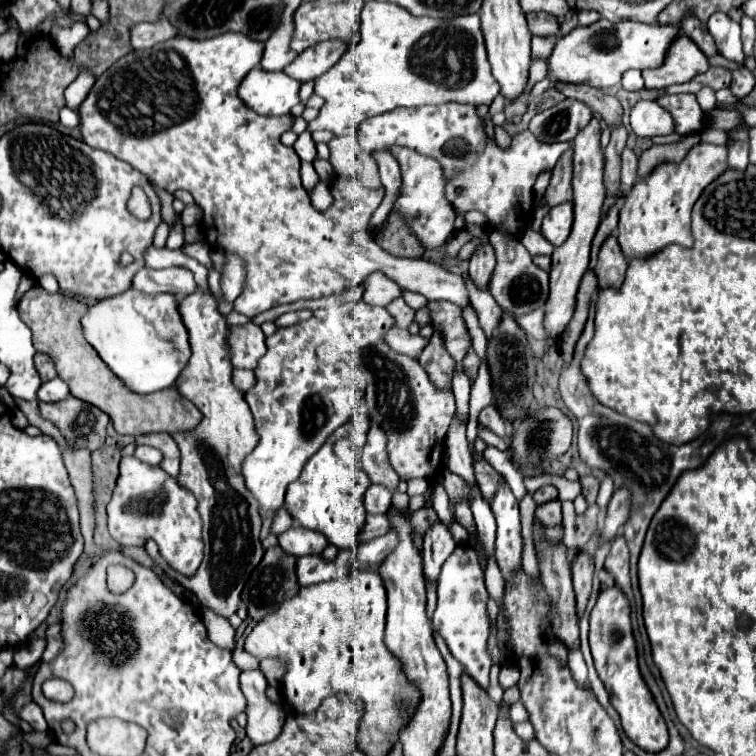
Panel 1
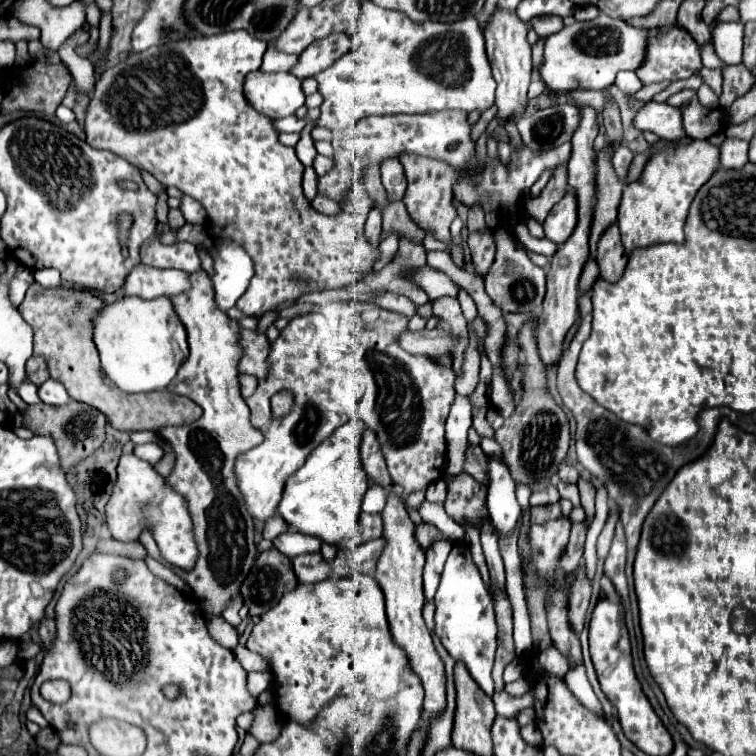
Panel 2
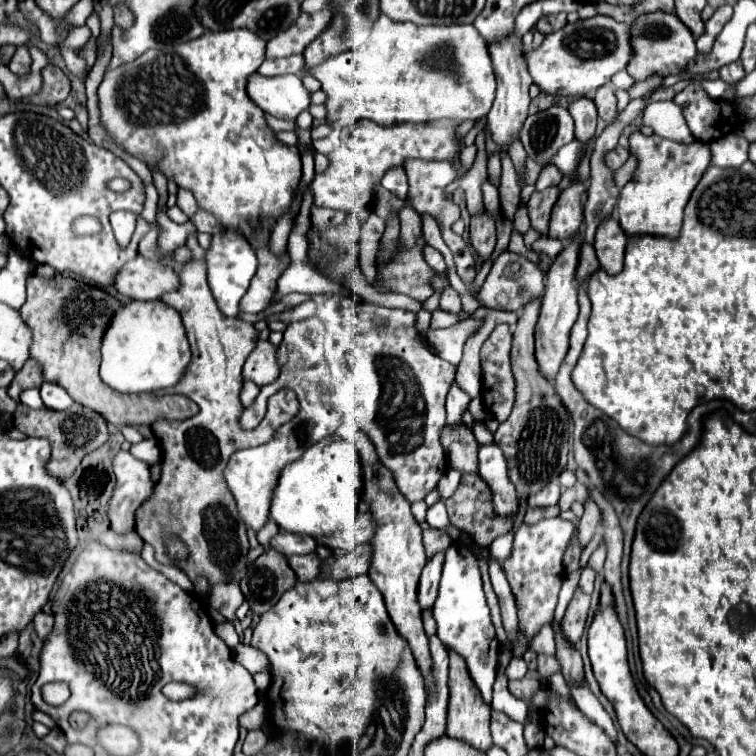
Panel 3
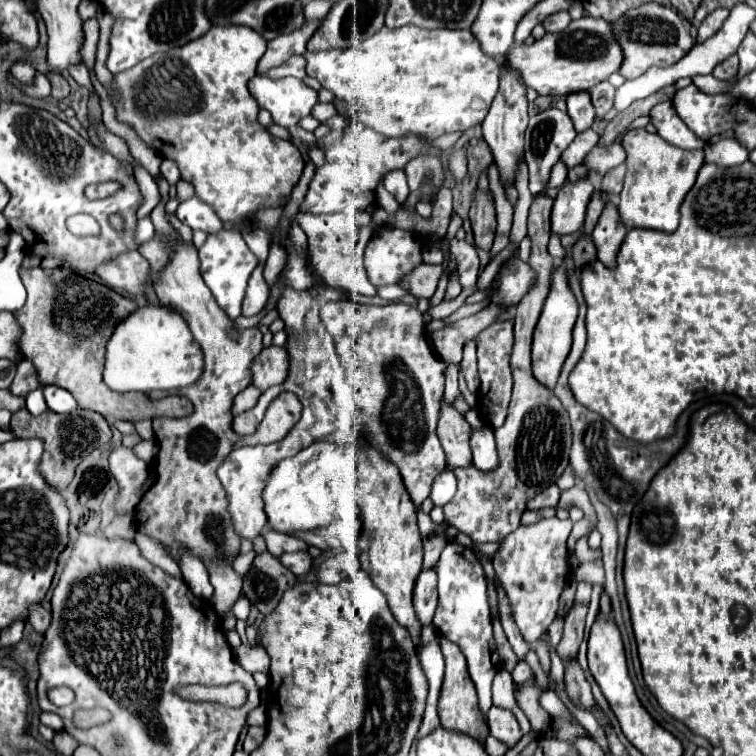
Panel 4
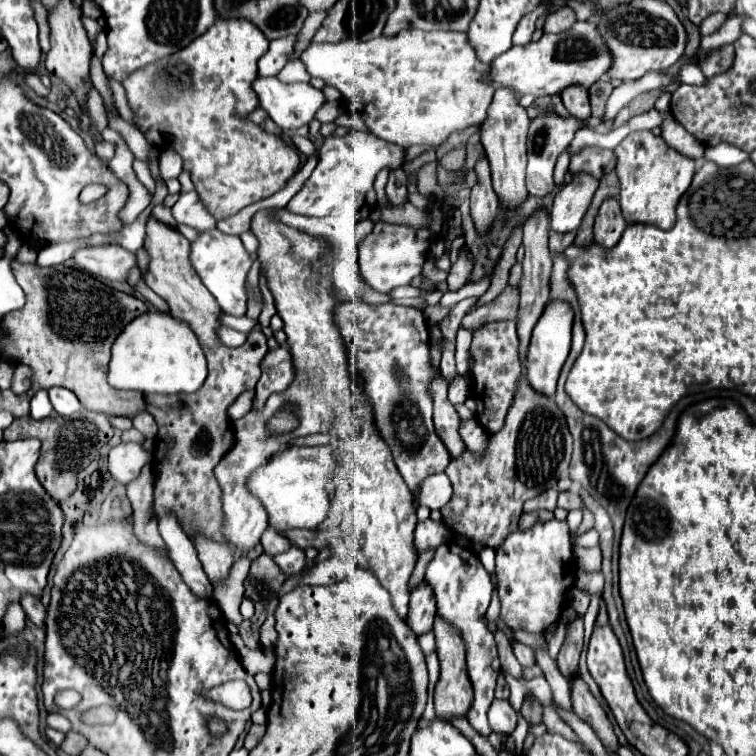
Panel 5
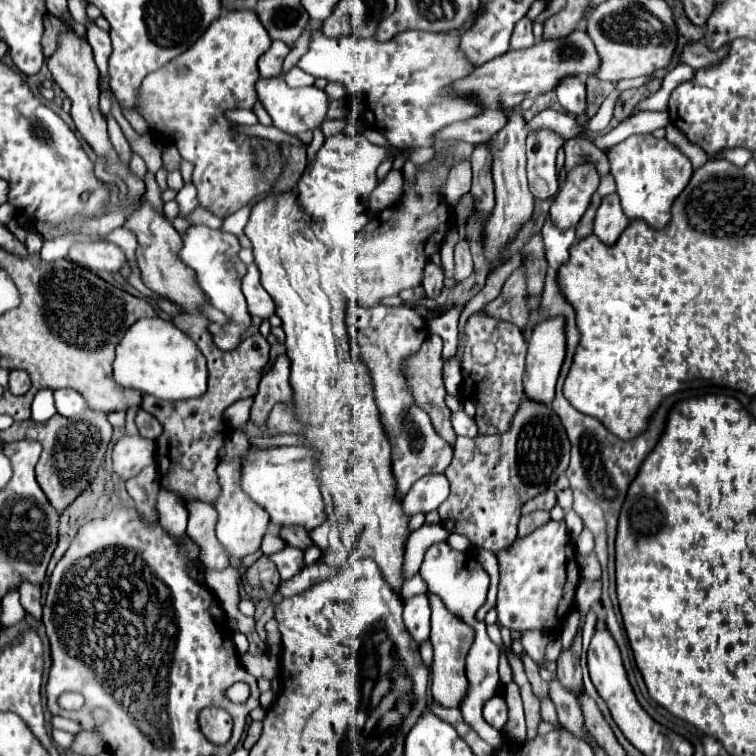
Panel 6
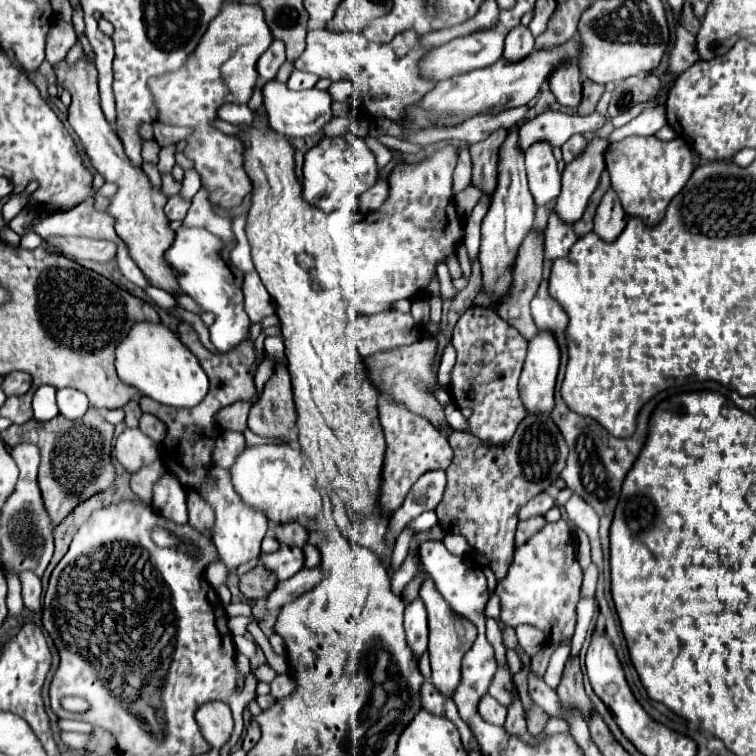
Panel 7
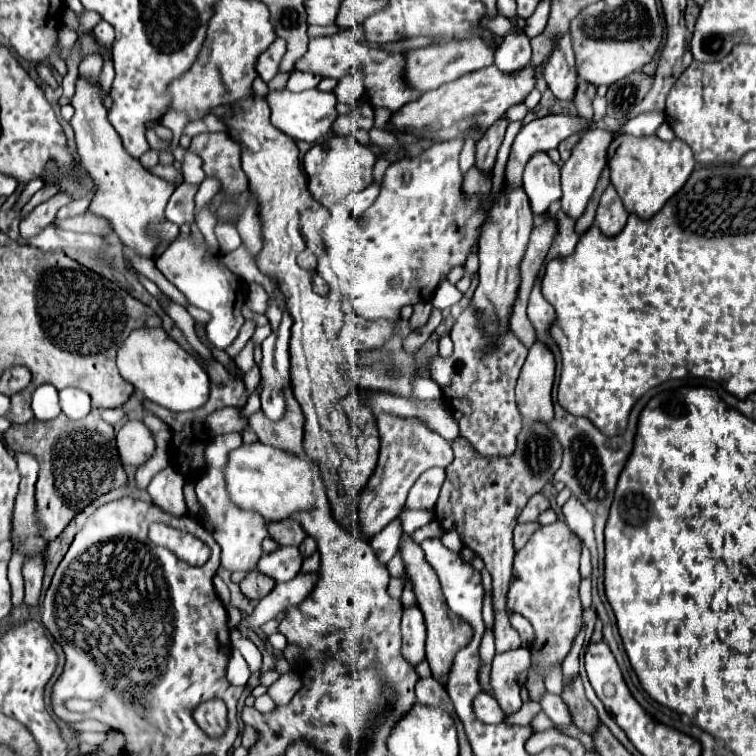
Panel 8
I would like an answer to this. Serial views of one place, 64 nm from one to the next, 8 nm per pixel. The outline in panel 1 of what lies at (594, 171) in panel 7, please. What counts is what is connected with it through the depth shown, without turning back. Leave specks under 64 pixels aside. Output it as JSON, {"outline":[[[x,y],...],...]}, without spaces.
{"outline":[[[562,202],[546,214],[542,222],[542,234],[548,242],[552,242],[554,246],[560,246],[570,236],[572,222],[574,222],[572,202]]]}

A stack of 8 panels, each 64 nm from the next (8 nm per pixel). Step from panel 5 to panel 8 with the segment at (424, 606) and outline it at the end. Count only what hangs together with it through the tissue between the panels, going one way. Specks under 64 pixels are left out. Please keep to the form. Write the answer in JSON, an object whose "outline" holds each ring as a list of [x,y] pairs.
{"outline":[[[414,606],[402,614],[402,656],[412,666],[424,660],[424,618]]]}

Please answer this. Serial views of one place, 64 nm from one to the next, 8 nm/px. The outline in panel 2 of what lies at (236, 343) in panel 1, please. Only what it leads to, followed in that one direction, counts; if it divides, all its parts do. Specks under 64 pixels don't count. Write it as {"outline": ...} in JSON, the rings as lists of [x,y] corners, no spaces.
{"outline":[[[242,330],[242,348],[244,348],[244,356],[238,364],[240,374],[250,374],[256,380],[266,380],[270,374],[268,338],[264,334],[258,334],[256,330]]]}

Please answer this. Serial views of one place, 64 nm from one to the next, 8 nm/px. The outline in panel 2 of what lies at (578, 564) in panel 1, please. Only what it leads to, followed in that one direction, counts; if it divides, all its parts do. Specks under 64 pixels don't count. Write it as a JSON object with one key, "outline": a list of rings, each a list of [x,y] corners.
{"outline":[[[580,568],[576,582],[572,584],[572,592],[568,598],[568,622],[570,628],[580,634],[584,628],[584,618],[586,618],[586,610],[588,610],[588,602],[590,602],[590,582],[584,576],[584,568]]]}

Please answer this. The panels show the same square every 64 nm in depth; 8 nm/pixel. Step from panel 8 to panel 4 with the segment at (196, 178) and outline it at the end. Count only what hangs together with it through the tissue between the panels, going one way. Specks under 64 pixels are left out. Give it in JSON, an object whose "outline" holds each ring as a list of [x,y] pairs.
{"outline":[[[198,196],[180,202],[176,208],[176,218],[192,230],[202,230],[206,234],[218,232],[222,228],[222,220],[214,214],[214,210],[208,204],[200,202]]]}

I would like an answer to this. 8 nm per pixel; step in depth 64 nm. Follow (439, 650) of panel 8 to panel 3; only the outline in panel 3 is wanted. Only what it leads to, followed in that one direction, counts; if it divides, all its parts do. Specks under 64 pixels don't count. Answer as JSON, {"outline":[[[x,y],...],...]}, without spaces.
{"outline":[[[448,650],[448,658],[450,658],[450,668],[448,668],[450,698],[448,698],[448,712],[446,712],[446,734],[462,738],[468,744],[472,744],[474,748],[488,750],[492,746],[492,738],[490,738],[490,706],[486,706],[482,702],[482,696],[480,696],[476,684],[472,682],[470,674],[468,674],[464,658],[454,650]]]}

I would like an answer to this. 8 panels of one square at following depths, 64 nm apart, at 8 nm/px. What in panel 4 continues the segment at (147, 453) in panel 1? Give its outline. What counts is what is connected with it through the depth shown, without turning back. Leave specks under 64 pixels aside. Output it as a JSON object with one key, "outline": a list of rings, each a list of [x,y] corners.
{"outline":[[[142,440],[140,444],[134,446],[134,452],[136,452],[142,460],[146,460],[146,462],[150,464],[150,462],[156,458],[158,448],[156,448],[156,442],[154,442],[154,440]]]}

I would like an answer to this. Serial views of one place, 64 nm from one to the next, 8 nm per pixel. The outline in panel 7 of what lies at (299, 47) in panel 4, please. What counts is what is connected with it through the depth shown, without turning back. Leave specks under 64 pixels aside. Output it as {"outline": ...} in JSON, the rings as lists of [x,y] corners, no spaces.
{"outline":[[[274,40],[274,42],[270,44],[270,48],[260,56],[260,60],[258,60],[258,64],[256,64],[262,82],[274,80],[278,68],[284,64],[284,60],[286,60],[286,56],[284,56],[284,42]]]}

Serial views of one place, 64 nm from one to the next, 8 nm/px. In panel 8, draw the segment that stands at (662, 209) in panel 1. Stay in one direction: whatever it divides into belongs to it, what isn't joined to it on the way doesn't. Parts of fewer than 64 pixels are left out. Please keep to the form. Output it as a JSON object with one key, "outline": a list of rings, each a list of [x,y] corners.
{"outline":[[[620,134],[608,148],[608,166],[612,184],[616,186],[624,208],[638,214],[640,218],[650,218],[666,204],[672,194],[676,194],[684,186],[696,166],[696,160],[688,144],[684,144],[682,140],[664,142],[656,134],[644,138]]]}

